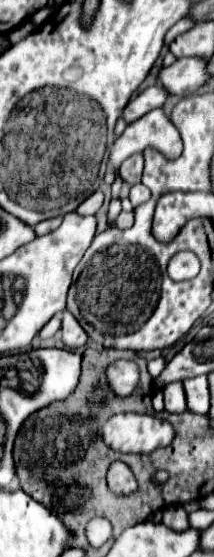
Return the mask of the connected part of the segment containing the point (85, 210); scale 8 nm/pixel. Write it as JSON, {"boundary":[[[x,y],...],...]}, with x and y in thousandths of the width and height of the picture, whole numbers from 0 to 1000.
{"boundary":[[[449,339],[411,357],[393,357],[374,368],[364,368],[364,382],[383,386],[439,386],[467,372],[477,372],[477,361],[486,361],[486,346],[467,339]]]}

